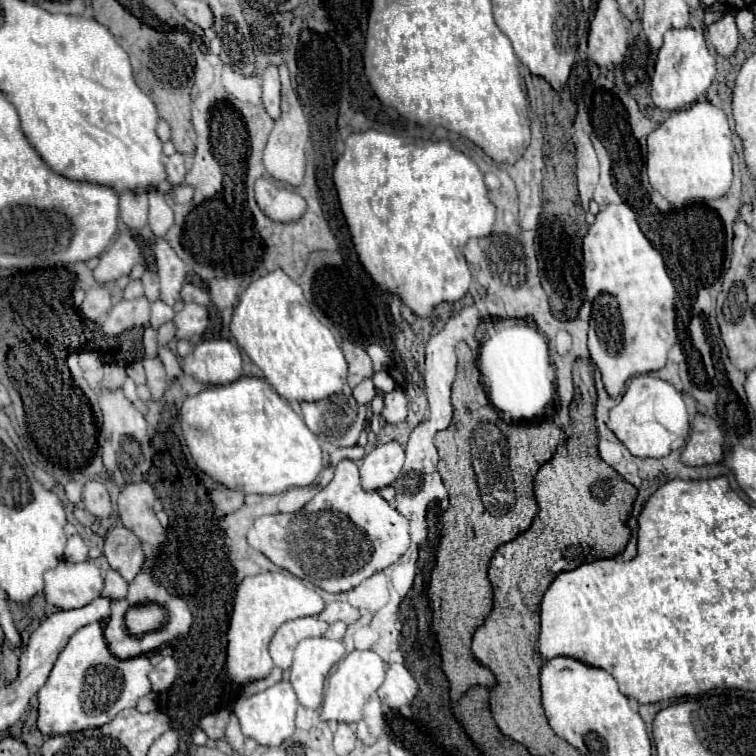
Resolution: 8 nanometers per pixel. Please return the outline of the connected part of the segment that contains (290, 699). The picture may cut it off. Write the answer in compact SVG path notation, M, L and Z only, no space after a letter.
M277 682L275 686L251 696L251 698L239 698L235 704L235 714L239 716L241 730L245 736L257 740L263 746L281 746L287 738L295 732L295 712L299 708L295 690L289 682Z

